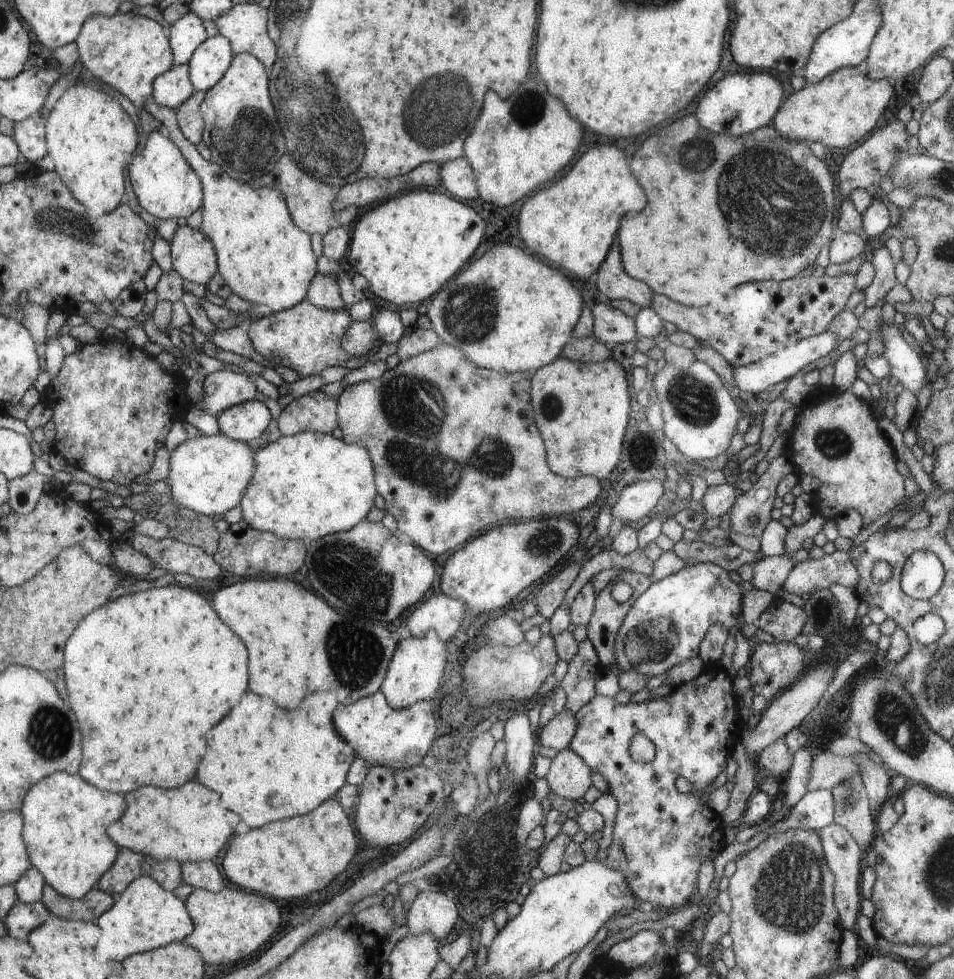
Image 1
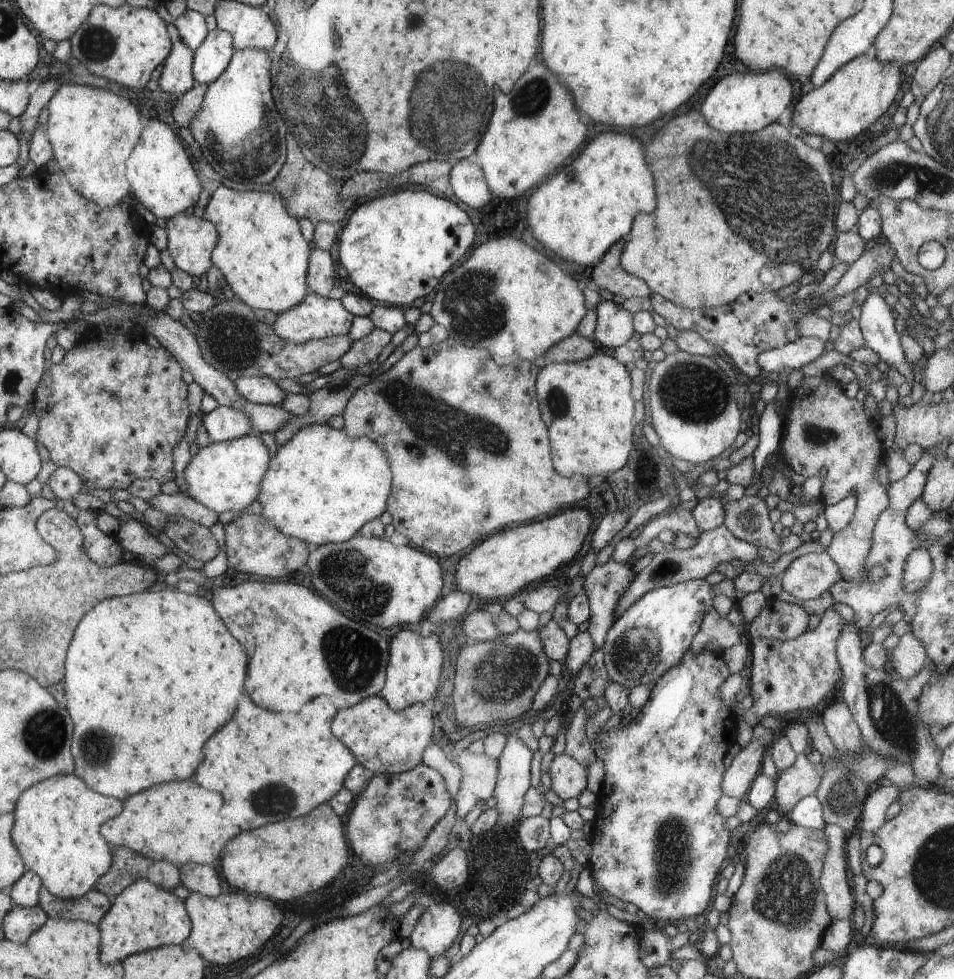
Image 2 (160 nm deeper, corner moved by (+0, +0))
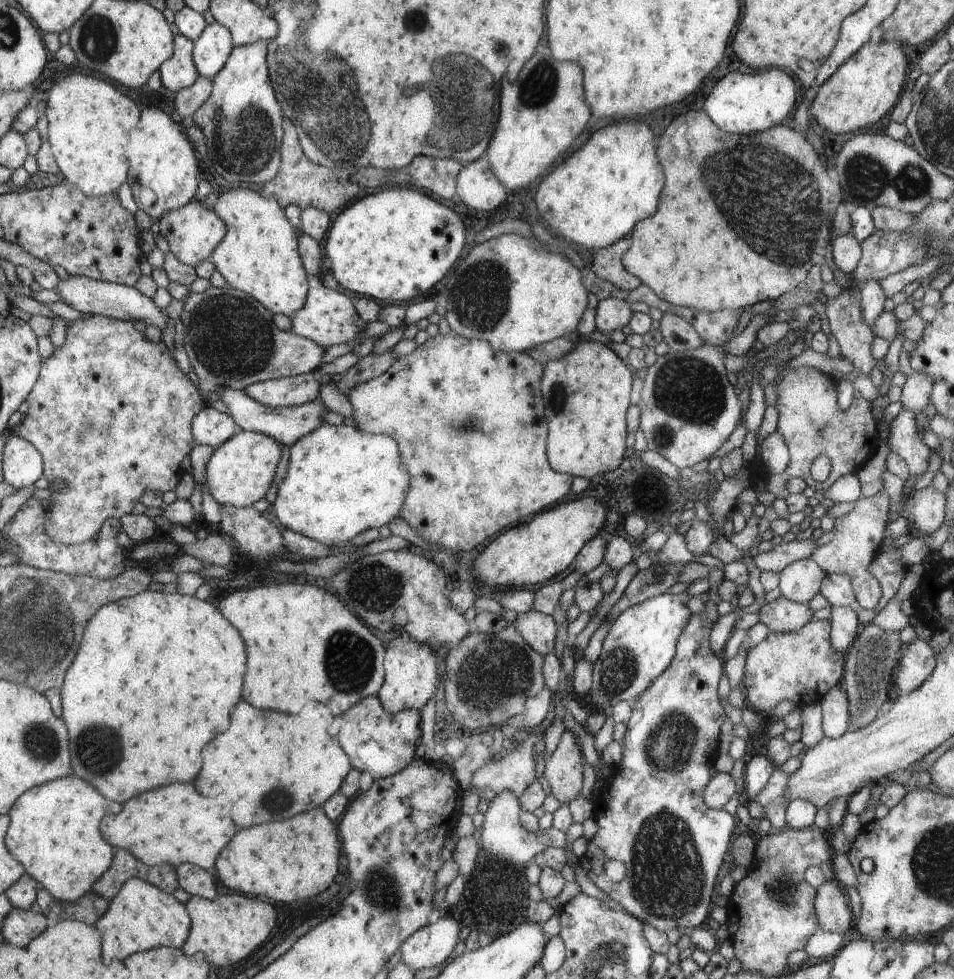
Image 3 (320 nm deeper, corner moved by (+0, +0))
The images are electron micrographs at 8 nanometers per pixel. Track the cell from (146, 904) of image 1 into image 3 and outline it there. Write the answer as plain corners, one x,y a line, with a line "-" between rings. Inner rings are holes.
132,877
119,889
119,893
110,899
110,908
103,916
95,922
96,927
103,930
103,957
111,960
124,960
131,954
144,952
158,947
172,947
180,949
186,942
191,927
191,918
186,910
185,904
174,898
174,895
165,893
159,887
155,887
144,879

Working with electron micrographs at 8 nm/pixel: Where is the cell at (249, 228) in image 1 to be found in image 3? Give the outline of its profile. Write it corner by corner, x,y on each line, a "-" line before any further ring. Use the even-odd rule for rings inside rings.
250,189
222,190
218,202
214,204
214,210
224,221
227,231
209,259
216,270
224,276
227,284
263,303
268,310
273,312
274,316
291,317
302,309
307,301
308,280
306,280
306,272
304,272
305,266
302,266
303,262
300,262
301,254
298,254
299,238
296,230
292,228
292,224
286,220
278,199
261,195

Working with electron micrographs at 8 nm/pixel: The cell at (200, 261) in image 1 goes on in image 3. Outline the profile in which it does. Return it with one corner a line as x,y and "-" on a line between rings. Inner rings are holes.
192,199
192,202
164,213
159,219
160,234
168,241
169,250
178,260
193,267
210,258
227,231
219,214
214,209
206,208
202,199

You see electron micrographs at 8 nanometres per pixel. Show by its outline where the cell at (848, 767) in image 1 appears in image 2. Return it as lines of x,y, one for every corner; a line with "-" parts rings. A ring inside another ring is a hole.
797,753
797,759
790,768
779,772
775,779
775,793
771,807
780,816
787,814
805,796
814,795
825,773
821,763
811,764
806,753

